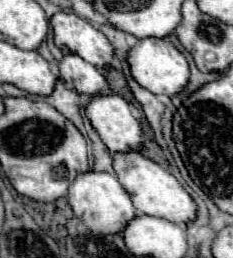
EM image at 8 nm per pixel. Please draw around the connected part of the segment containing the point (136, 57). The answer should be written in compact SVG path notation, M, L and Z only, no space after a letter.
M140 39L134 47L128 51L128 65L134 81L156 95L176 95L180 93L188 83L188 63L186 57L168 41L164 39Z

